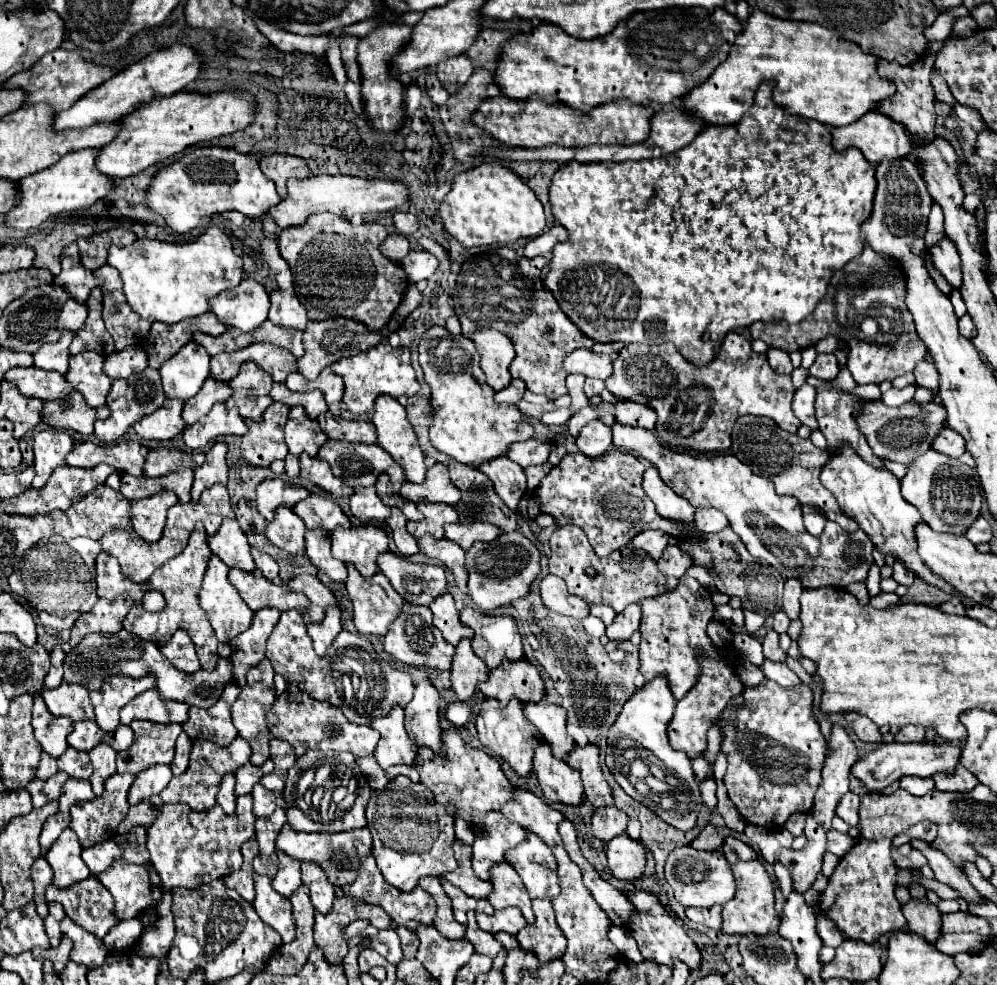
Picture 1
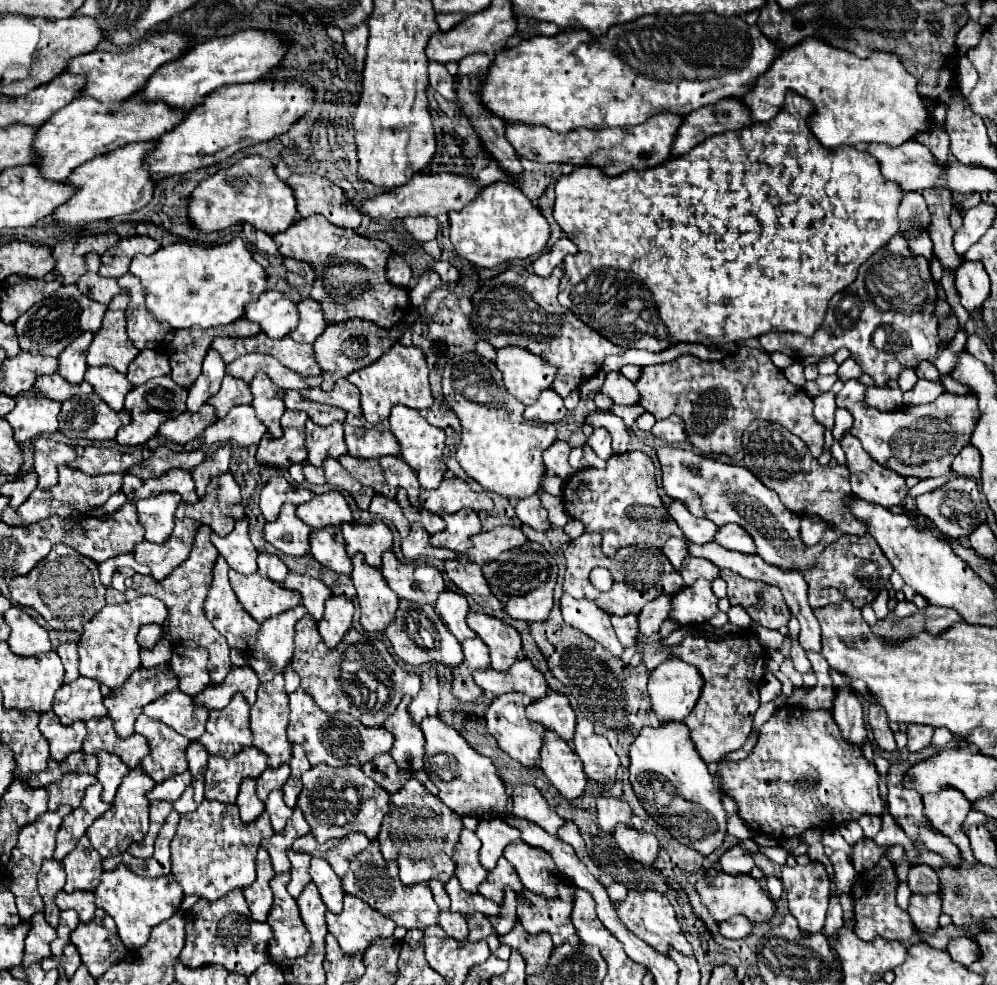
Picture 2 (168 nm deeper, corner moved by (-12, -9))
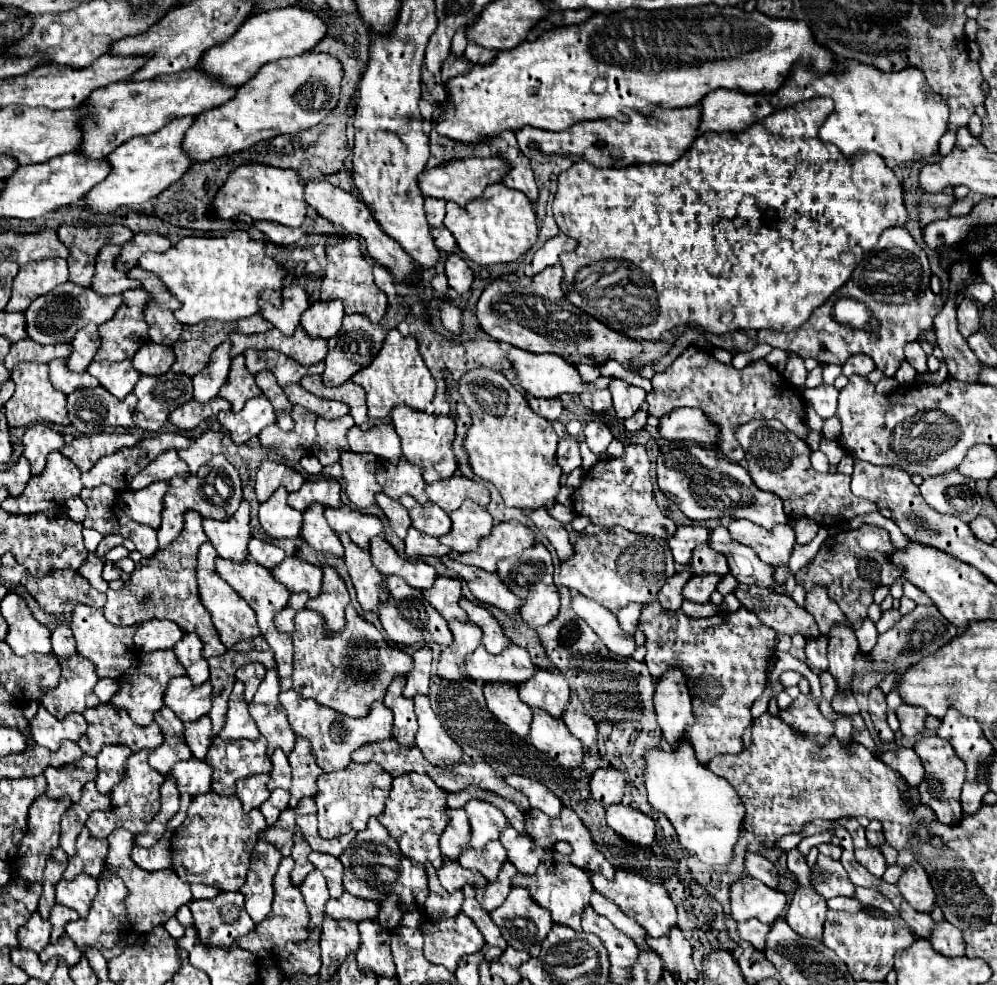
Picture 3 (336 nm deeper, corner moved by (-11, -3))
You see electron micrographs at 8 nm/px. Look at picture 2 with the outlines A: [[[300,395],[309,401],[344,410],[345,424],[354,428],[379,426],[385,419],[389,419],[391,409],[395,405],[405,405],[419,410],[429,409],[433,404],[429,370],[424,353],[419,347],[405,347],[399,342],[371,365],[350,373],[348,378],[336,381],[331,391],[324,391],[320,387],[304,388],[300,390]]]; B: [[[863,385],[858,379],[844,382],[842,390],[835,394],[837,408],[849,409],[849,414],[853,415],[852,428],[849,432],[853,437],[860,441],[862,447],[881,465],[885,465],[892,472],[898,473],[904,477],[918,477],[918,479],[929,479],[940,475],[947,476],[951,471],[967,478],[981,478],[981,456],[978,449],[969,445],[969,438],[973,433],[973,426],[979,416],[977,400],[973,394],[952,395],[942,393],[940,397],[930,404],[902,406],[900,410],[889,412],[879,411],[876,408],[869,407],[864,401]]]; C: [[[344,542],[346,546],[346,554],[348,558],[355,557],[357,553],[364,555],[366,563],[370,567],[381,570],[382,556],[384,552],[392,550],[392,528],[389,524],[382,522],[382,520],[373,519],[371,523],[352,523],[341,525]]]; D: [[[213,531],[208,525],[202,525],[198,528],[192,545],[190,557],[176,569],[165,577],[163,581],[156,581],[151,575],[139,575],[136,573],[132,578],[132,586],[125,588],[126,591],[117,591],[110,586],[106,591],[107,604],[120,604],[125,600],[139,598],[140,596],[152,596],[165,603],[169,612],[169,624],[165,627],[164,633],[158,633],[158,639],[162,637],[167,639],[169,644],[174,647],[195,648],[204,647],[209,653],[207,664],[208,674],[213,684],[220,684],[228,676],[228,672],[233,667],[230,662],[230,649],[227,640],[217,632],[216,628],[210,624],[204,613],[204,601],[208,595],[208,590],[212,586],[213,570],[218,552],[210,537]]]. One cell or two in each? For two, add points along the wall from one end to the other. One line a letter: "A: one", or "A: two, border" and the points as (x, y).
A: two, border (347, 378), (359, 391), (360, 411), (368, 426)
B: two, border (968, 445), (952, 459), (951, 470)
C: one
D: one

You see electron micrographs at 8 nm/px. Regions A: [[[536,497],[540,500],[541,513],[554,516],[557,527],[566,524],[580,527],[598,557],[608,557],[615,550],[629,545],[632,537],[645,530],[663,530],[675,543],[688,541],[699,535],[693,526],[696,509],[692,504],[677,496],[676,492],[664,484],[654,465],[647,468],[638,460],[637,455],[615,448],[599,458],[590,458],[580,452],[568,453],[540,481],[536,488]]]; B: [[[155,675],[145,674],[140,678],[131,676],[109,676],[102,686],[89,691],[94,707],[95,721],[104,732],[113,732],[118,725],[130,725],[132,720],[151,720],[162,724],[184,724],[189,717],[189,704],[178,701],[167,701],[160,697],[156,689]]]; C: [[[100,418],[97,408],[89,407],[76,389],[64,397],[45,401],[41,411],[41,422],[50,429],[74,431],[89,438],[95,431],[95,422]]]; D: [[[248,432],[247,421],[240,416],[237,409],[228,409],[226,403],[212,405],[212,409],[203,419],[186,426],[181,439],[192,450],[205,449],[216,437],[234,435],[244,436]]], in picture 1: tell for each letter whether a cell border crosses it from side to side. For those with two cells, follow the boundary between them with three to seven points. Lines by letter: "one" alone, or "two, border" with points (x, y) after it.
A: two, border (647, 468), (643, 472), (641, 486), (653, 503), (655, 511), (665, 518), (692, 526)
B: two, border (155, 689), (151, 688), (142, 691), (119, 711), (118, 716), (121, 724)
C: one
D: one

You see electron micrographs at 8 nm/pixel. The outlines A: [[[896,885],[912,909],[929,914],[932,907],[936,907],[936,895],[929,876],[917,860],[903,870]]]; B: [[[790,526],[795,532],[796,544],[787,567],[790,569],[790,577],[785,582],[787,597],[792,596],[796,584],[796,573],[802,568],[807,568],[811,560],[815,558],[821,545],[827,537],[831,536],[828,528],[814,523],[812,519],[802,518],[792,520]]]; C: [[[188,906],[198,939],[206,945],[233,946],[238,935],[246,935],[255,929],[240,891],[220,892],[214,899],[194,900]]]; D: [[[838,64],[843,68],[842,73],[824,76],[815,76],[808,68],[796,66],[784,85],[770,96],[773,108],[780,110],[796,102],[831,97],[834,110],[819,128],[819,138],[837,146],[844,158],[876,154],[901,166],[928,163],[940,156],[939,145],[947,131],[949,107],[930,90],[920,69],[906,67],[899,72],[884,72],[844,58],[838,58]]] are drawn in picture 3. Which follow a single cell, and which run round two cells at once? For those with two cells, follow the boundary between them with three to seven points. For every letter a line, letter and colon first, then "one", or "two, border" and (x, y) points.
A: one
B: two, border (820, 526), (815, 536), (808, 543), (802, 545), (796, 543)
C: one
D: one

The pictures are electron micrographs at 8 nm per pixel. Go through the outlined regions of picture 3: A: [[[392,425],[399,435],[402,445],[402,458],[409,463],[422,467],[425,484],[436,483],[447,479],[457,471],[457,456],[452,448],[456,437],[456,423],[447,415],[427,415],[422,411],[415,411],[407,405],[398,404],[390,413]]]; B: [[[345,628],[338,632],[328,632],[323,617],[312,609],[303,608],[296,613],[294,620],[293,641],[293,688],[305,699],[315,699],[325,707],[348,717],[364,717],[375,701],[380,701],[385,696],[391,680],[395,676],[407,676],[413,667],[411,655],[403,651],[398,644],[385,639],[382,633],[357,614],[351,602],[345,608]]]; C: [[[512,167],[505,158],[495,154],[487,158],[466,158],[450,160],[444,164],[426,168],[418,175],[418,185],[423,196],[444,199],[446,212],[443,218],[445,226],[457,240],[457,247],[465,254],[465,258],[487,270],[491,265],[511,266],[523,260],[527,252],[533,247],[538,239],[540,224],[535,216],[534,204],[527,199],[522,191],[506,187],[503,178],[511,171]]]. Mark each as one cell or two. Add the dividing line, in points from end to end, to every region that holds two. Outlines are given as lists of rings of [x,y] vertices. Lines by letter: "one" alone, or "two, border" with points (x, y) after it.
A: one
B: one
C: two, border (501, 182), (490, 184), (481, 194), (464, 203), (452, 200), (446, 202)

